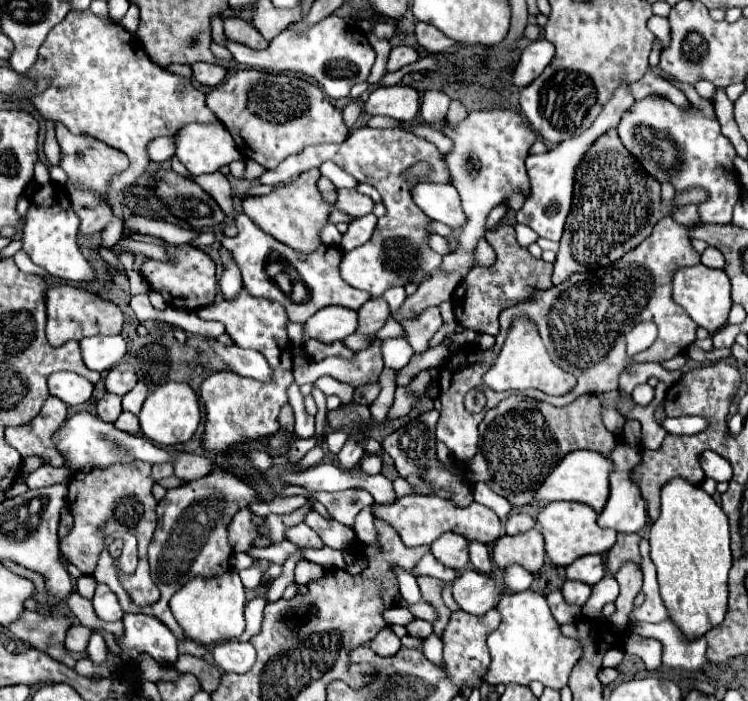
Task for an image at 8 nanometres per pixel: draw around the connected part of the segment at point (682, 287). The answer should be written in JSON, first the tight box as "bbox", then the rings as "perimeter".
{"bbox":[673,265,731,333],"perimeter":[[[705,265],[683,267],[673,275],[673,299],[679,303],[689,317],[709,333],[719,331],[727,323],[727,315],[731,309],[731,283],[723,269],[709,269]]]}

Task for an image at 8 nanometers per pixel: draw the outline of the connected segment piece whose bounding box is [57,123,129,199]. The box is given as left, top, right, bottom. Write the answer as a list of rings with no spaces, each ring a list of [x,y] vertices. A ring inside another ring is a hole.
[[[57,123],[57,141],[61,145],[61,169],[67,173],[69,183],[81,183],[89,189],[95,189],[101,193],[101,197],[107,197],[107,187],[113,173],[121,173],[127,169],[127,155],[101,143],[95,137],[89,135],[73,135],[63,123]]]

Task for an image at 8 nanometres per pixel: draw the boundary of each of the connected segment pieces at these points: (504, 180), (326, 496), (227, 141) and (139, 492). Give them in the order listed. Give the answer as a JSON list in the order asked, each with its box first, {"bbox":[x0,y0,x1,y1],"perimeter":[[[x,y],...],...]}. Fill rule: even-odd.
[{"bbox":[431,109,537,273],"perimeter":[[[489,109],[489,111],[471,111],[469,117],[455,127],[443,125],[441,133],[453,141],[453,151],[443,159],[447,163],[451,185],[461,197],[461,207],[467,217],[465,225],[457,231],[451,253],[447,253],[441,265],[431,273],[455,273],[461,267],[475,267],[475,247],[485,235],[485,221],[493,207],[507,203],[511,195],[521,193],[529,197],[529,177],[525,169],[525,157],[529,155],[531,145],[537,141],[537,133],[529,127],[523,115],[509,109]]]},{"bbox":[280,486,373,529],"perimeter":[[[287,486],[281,492],[280,496],[288,497],[292,495],[303,495],[306,498],[315,498],[321,501],[327,511],[331,513],[331,517],[343,525],[347,525],[349,529],[355,527],[355,517],[363,507],[369,507],[373,503],[371,493],[365,490],[346,489],[337,491],[337,493],[311,493],[305,491],[301,487]]]},{"bbox":[175,121,241,173],"perimeter":[[[221,121],[209,125],[191,123],[175,133],[175,157],[193,173],[215,173],[223,165],[241,159],[237,145]]]},{"bbox":[59,461,157,575],"perimeter":[[[131,461],[117,463],[105,469],[93,469],[89,473],[77,471],[69,481],[69,509],[73,513],[73,529],[59,541],[59,549],[83,575],[91,575],[97,565],[99,553],[103,551],[103,541],[113,533],[133,533],[139,545],[139,561],[147,561],[147,545],[151,543],[157,515],[157,501],[151,495],[155,481],[151,477],[151,463]],[[115,477],[115,491],[111,479]]]}]

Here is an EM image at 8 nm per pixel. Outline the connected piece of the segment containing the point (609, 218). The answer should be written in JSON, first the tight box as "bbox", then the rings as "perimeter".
{"bbox":[553,131,701,285],"perimeter":[[[607,131],[603,137],[599,137],[599,141],[595,141],[591,151],[579,165],[579,173],[575,179],[575,201],[573,201],[571,213],[567,217],[567,225],[565,225],[565,231],[561,237],[561,247],[557,251],[555,269],[553,269],[553,285],[563,283],[573,273],[587,273],[587,271],[605,267],[609,263],[615,263],[627,251],[635,249],[651,233],[651,229],[657,225],[657,221],[667,215],[677,219],[677,222],[685,227],[701,225],[697,206],[690,204],[680,208],[671,208],[671,203],[661,199],[659,181],[655,177],[651,177],[649,173],[645,173],[643,165],[621,145],[617,131]]]}

